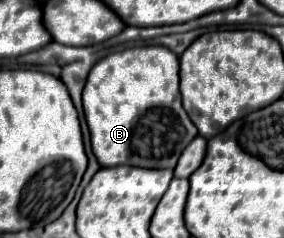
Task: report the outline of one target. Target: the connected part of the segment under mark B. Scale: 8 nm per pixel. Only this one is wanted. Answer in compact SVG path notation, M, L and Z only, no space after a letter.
M160 45L132 47L120 53L112 53L98 61L92 73L88 75L82 101L86 123L92 135L92 151L102 167L132 165L146 169L174 169L180 153L198 135L198 129L182 107L178 91L178 57L170 49Z

